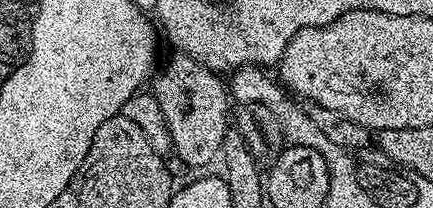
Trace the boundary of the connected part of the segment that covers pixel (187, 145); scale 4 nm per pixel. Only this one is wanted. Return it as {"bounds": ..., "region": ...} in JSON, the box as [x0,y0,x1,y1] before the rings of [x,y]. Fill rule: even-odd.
{"bounds":[153,52,231,168],"region":[[[180,52],[175,54],[159,74],[160,72],[153,82],[153,95],[164,114],[174,155],[177,154],[183,163],[193,168],[211,163],[216,155],[220,155],[225,136],[229,132],[227,118],[229,116],[230,119],[231,116],[231,98],[226,85],[224,88],[220,80],[222,77]]]}

